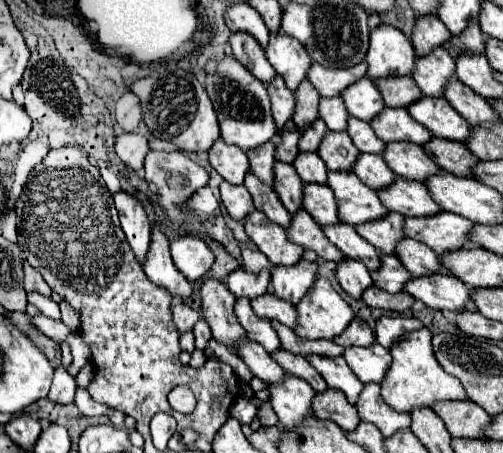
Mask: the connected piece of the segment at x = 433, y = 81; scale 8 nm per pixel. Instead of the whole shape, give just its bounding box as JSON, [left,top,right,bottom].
[412,47,456,97]

